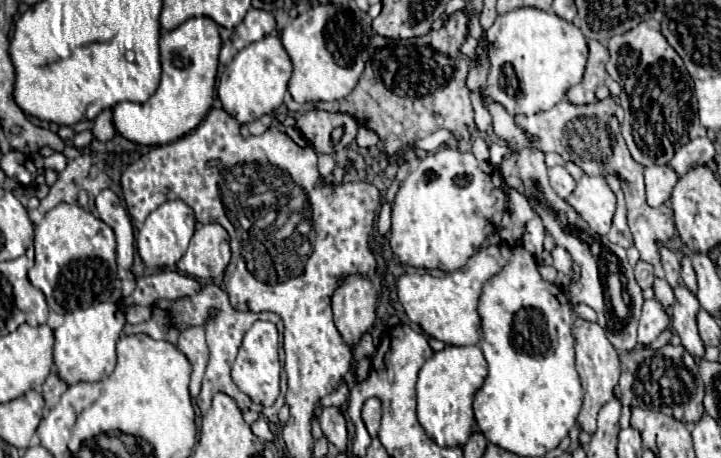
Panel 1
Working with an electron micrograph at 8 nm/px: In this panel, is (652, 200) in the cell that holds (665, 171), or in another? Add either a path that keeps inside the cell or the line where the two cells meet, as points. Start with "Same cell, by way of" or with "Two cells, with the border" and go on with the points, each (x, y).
Same cell, by way of (661, 185)

